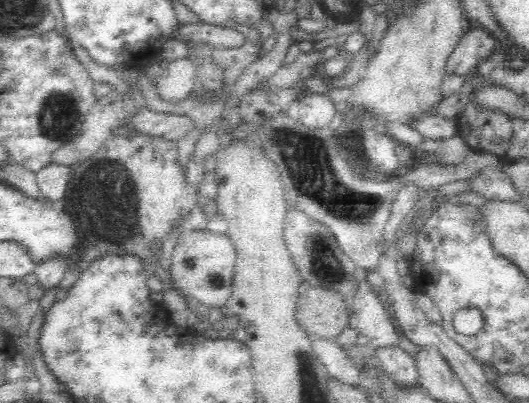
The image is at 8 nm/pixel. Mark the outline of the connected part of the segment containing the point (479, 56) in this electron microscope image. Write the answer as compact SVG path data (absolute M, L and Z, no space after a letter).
M468 23L459 45L455 47L451 55L450 69L455 74L466 78L471 69L494 49L494 36L487 29Z

